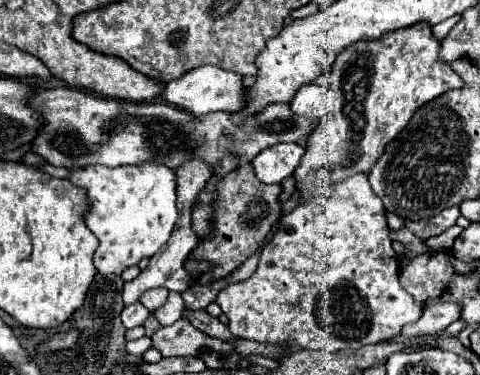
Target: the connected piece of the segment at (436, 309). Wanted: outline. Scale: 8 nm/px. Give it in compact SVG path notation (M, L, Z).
M437 302L423 310L423 316L417 324L409 324L405 328L405 336L417 336L417 334L429 334L429 332L441 332L451 322L455 322L461 316L461 306L457 302Z

